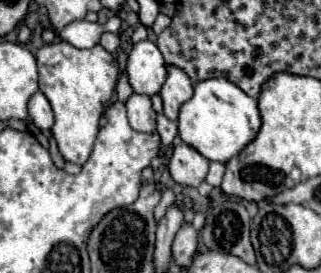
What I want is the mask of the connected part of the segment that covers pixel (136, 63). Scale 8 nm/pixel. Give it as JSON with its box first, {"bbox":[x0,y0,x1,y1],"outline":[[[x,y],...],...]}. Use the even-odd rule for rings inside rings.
{"bbox":[126,40,166,94],"outline":[[[142,40],[134,44],[132,52],[128,54],[128,66],[126,66],[130,86],[138,94],[158,94],[162,84],[166,82],[166,62],[158,50],[158,46],[150,40]]]}

